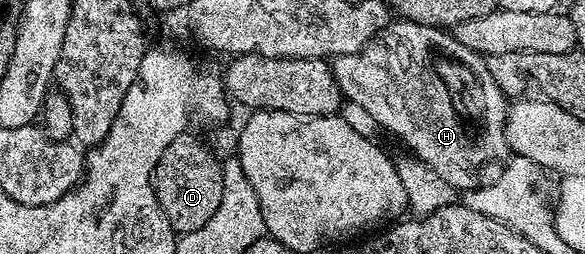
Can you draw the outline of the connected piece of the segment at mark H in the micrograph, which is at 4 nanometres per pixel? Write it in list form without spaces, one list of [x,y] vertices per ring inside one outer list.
[[[394,19],[360,52],[333,58],[332,68],[343,98],[364,107],[376,119],[379,130],[395,133],[410,148],[407,150],[436,171],[451,189],[469,191],[490,185],[506,168],[508,98],[496,87],[485,60],[464,47],[453,32]]]

